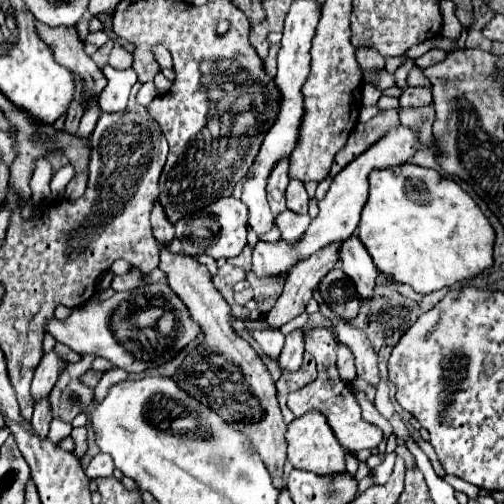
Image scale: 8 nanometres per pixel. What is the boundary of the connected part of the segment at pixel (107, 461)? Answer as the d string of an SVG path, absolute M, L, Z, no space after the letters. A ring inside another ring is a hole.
M99 453L91 459L89 467L87 467L87 477L89 479L97 479L97 477L111 477L113 475L113 459L107 453Z

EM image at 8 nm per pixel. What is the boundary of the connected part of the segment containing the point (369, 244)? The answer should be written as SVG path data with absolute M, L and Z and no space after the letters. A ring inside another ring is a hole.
M403 163L399 173L373 169L369 185L369 197L357 225L363 243L351 235L339 247L341 269L353 279L361 299L373 295L377 271L391 273L417 293L431 293L491 267L493 227L479 205L453 179L445 179L437 171L415 163Z

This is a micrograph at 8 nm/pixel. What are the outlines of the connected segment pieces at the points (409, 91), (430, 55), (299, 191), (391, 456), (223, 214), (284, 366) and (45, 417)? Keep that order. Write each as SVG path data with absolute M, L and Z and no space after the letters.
M408 86L399 97L401 108L420 108L431 105L432 102L432 90L417 86Z
M431 49L430 51L420 56L415 61L415 64L418 67L428 67L444 60L446 56L447 52L445 51L442 51L440 49Z
M291 179L287 187L287 209L295 213L307 213L309 195L305 191L305 185L299 179Z
M387 453L385 461L375 469L375 481L377 481L379 485L381 485L381 483L387 483L387 479L391 477L391 473L393 473L393 465L395 465L395 459L397 459L395 453Z
M223 197L223 199L217 199L215 203L207 205L205 209L197 211L193 217L191 217L191 229L189 233L185 233L181 237L181 243L183 243L183 253L187 255L211 255L213 259L229 259L229 257L237 257L243 247L247 245L247 219L249 219L249 211L247 211L247 205L235 197Z
M295 329L285 337L285 347L279 355L281 371L295 371L303 359L303 329Z
M45 399L43 403L37 403L35 405L35 413L33 413L33 419L31 419L31 427L33 427L33 431L35 431L37 437L47 439L49 423L51 423L51 411L49 411L47 399Z

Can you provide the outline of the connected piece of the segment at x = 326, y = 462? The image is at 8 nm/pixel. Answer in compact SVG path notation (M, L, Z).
M307 411L305 415L297 417L287 425L287 459L293 463L295 469L309 469L315 473L335 473L345 469L345 449L335 439L331 427L327 425L327 417L319 411Z

